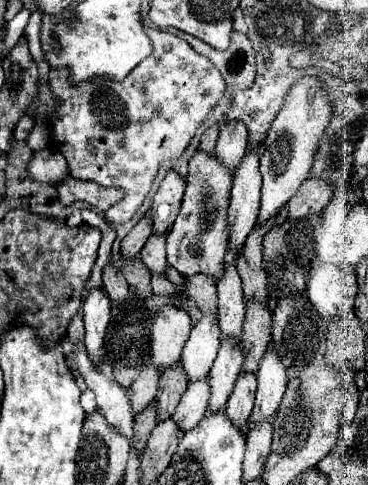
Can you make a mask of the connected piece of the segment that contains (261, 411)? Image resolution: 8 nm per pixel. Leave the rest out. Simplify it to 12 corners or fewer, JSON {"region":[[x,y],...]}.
{"region":[[267,345],[249,421],[273,419],[285,393],[285,365]]}

